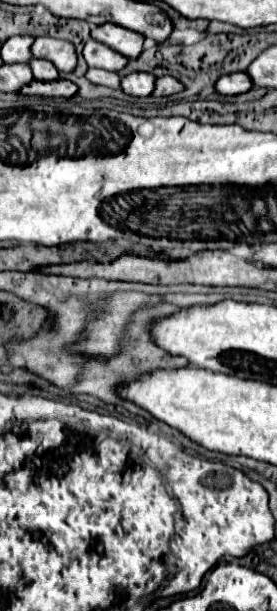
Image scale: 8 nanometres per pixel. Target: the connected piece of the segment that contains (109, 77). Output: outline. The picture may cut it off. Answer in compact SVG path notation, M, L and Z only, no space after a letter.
M89 68L87 78L93 84L101 84L101 86L109 86L109 88L119 88L119 82L121 82L121 76L117 72L107 72L107 70L99 70L99 68Z

